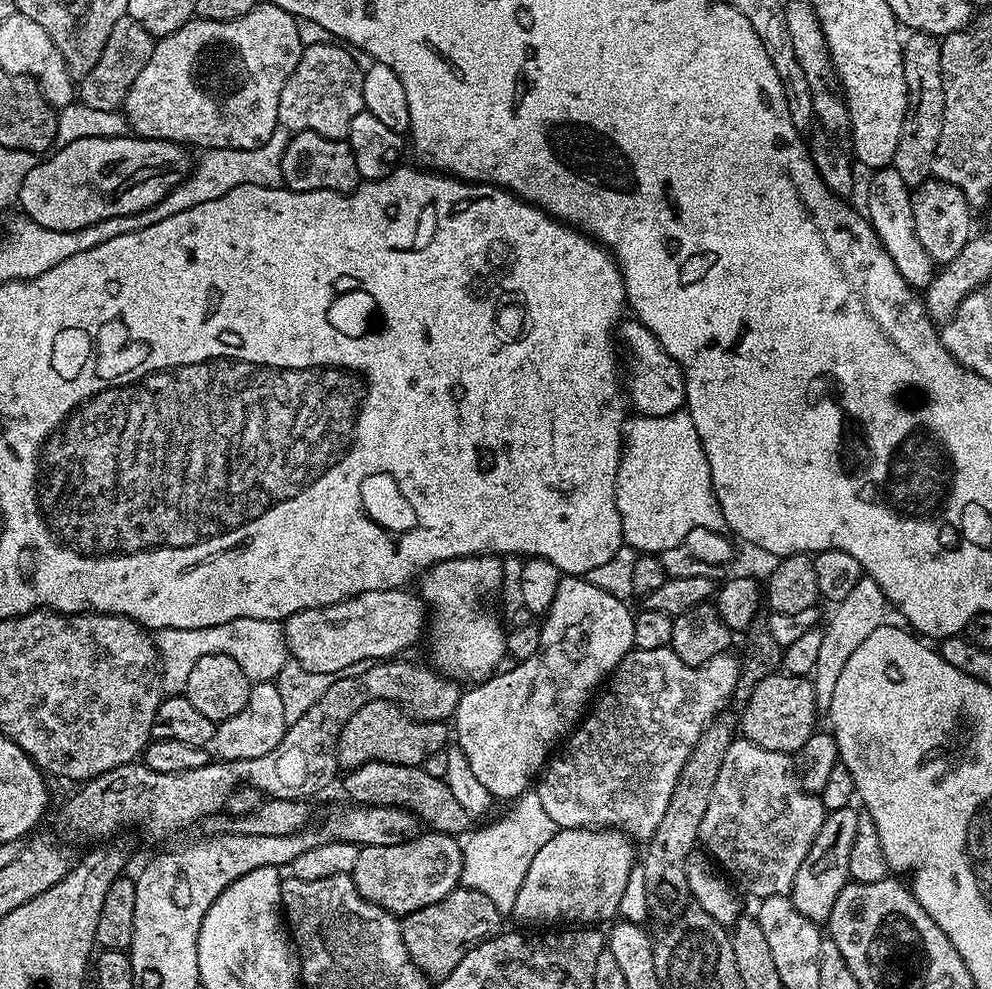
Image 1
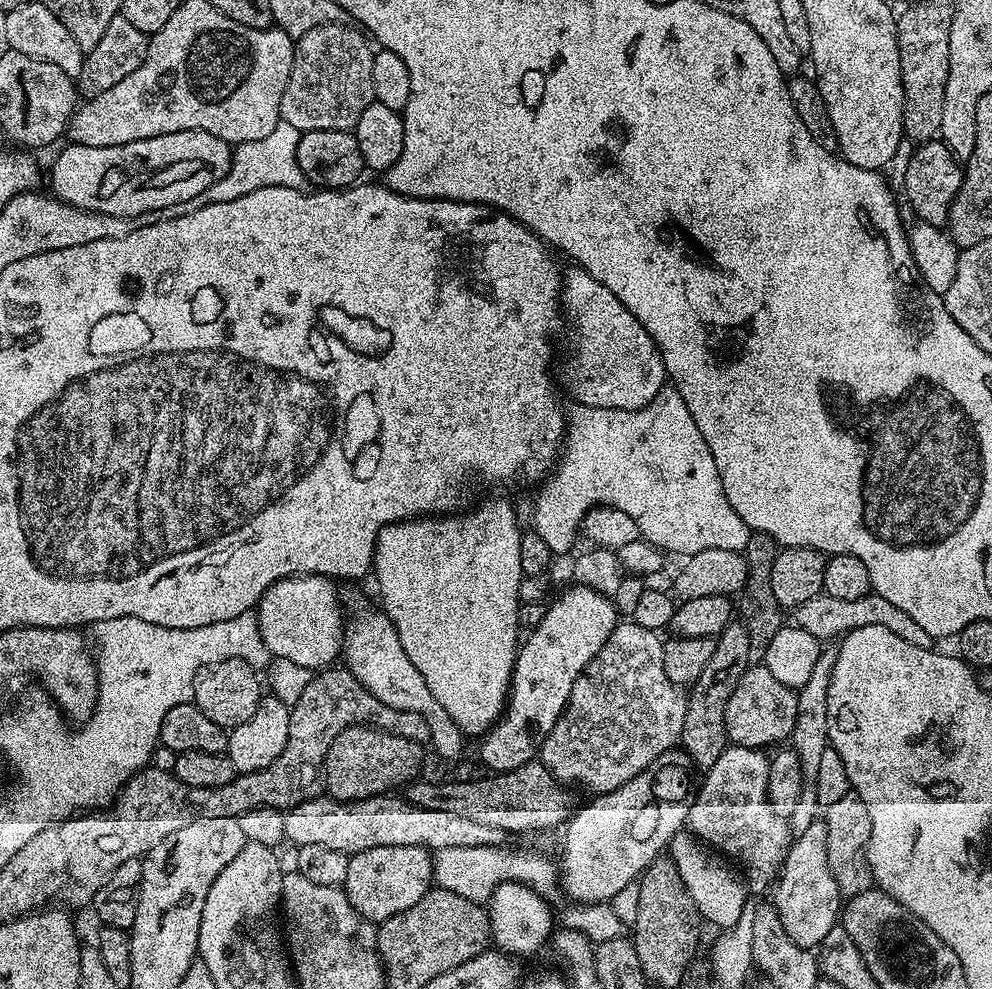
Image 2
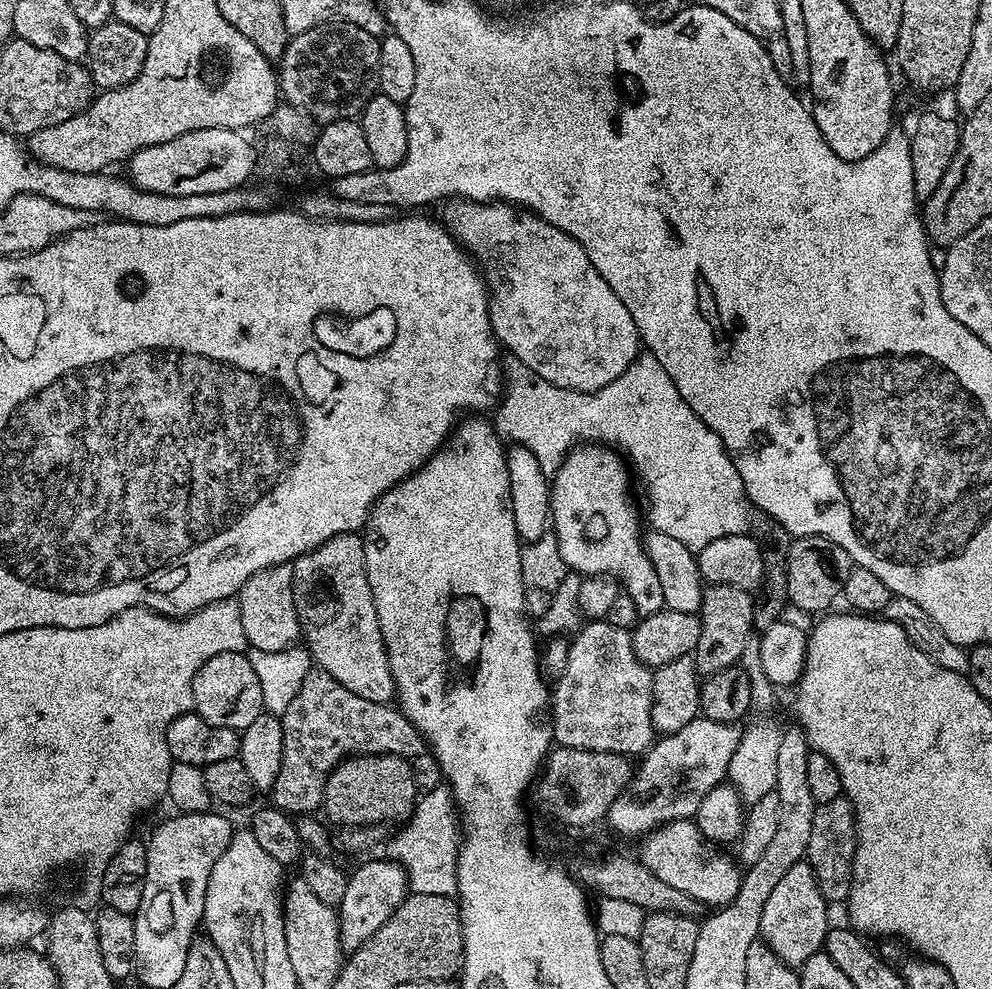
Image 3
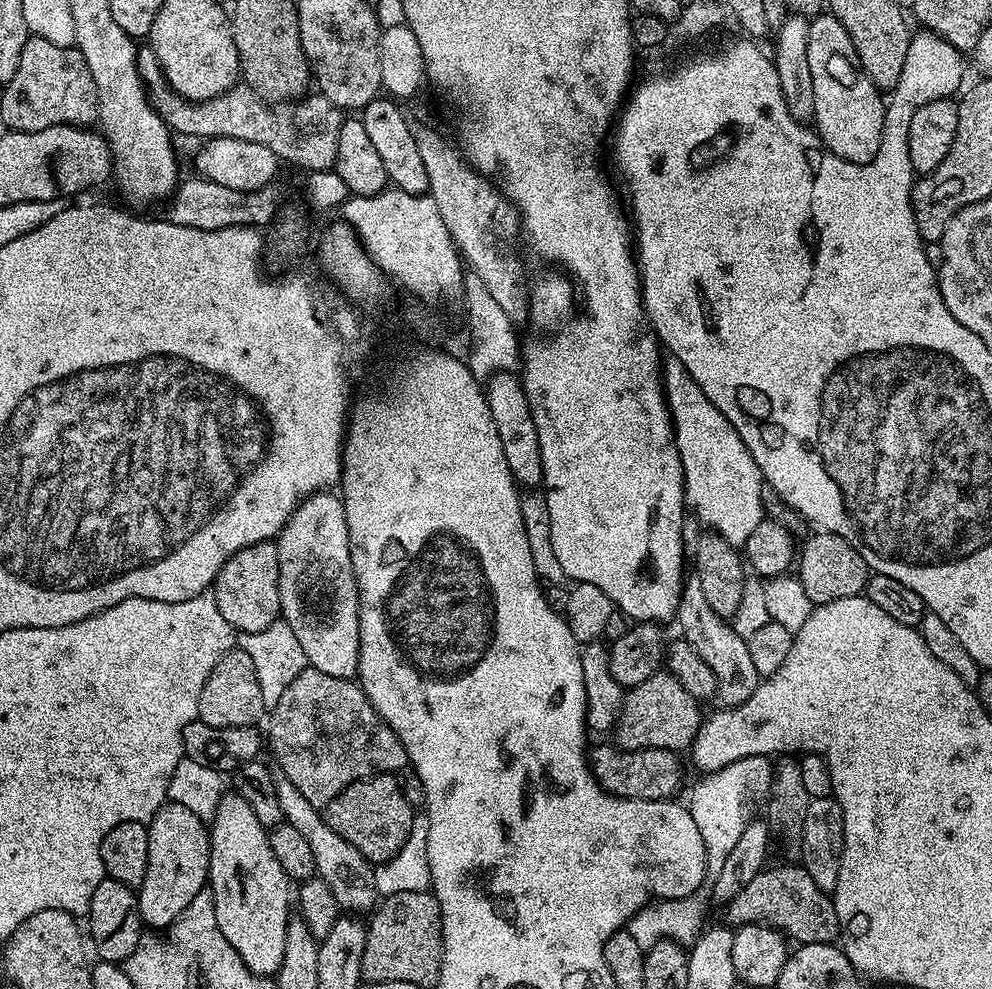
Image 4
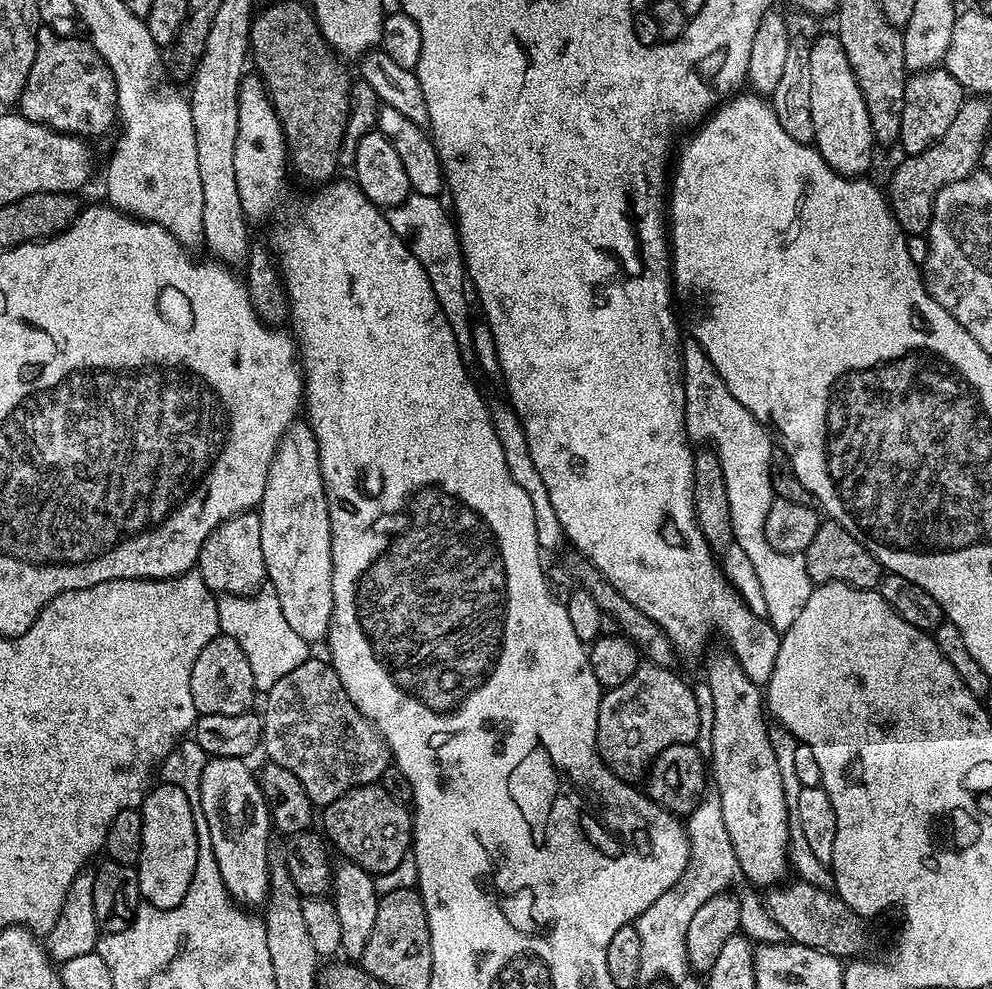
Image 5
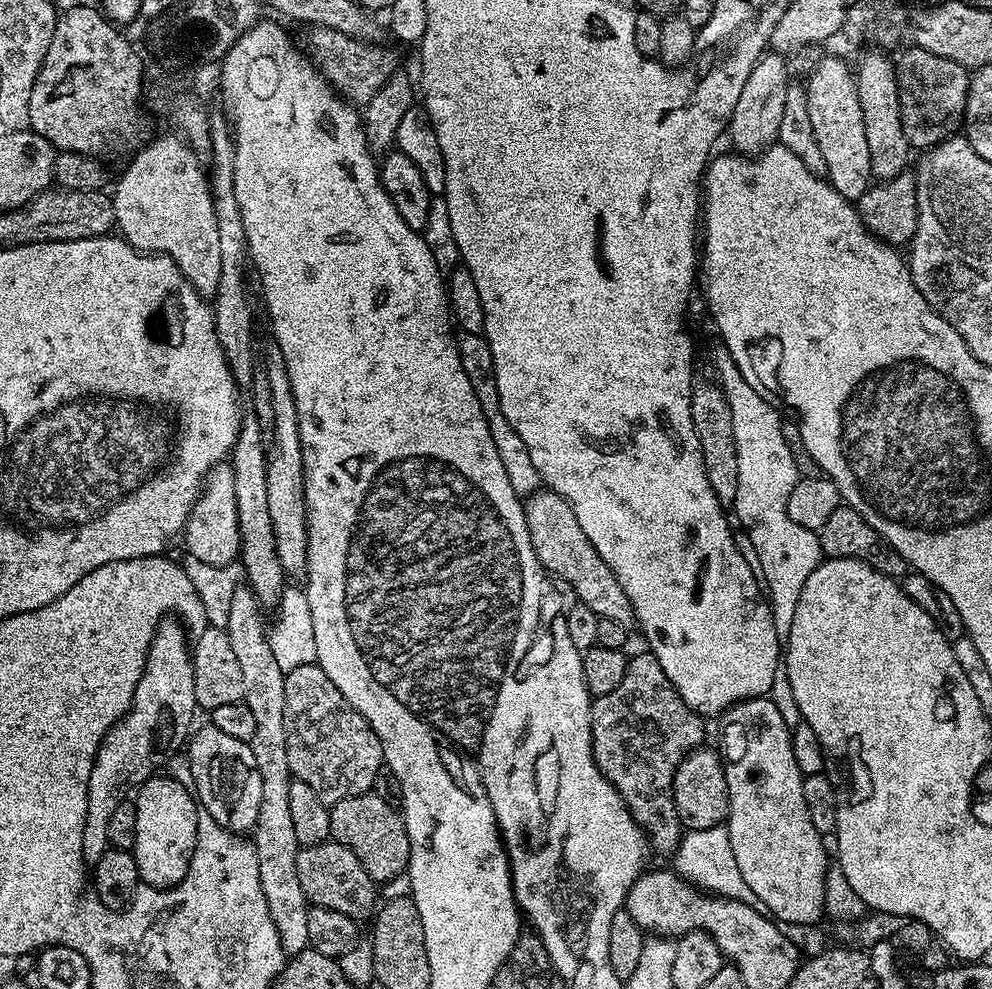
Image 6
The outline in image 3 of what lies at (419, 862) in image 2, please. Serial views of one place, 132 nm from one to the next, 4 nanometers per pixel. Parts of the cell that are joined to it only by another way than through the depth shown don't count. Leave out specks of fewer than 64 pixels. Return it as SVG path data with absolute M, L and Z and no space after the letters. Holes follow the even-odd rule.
M387 858L379 859L368 860L351 869L346 882L346 894L342 894L342 902L338 905L340 943L345 953L357 952L410 894L402 866Z

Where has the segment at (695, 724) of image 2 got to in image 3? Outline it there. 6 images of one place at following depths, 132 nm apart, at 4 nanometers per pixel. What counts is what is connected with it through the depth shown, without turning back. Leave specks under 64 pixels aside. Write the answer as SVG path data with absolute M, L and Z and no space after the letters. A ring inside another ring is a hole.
M713 584L705 587L699 610L702 634L694 653L696 671L707 678L728 668L737 667L746 642L754 639L754 596L738 586Z

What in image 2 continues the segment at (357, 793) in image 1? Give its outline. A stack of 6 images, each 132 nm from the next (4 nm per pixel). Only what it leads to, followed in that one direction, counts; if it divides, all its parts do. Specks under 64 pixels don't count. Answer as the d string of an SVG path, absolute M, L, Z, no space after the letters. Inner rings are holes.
M529 762L509 772L484 775L488 776L481 780L449 778L443 784L417 779L407 785L406 799L419 808L444 810L462 818L474 818L474 822L482 822L482 826L498 826L505 834L559 829L573 815L574 805L568 797L569 789L555 780L544 764Z

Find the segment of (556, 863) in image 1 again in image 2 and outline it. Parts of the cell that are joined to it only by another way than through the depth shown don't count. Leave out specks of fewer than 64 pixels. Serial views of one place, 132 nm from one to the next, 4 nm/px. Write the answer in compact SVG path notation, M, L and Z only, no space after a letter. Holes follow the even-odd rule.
M673 750L663 752L646 770L642 770L630 782L618 786L618 790L603 793L599 798L592 798L585 808L580 807L563 825L564 845L560 848L560 864L558 860L558 880L564 883L564 892L577 905L603 904L615 901L619 892L640 879L640 875L661 859L660 852L669 847L672 839L687 825L688 805L694 795L694 780L692 784L694 765L687 752Z

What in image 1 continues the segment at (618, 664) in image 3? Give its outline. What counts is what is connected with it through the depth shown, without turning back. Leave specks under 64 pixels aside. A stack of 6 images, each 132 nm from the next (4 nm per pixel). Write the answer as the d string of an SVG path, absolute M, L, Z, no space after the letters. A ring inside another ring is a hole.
M633 647L632 651L626 654L626 658L622 658L620 665L612 671L612 675L606 681L606 687L595 697L594 703L587 709L586 715L563 741L562 747L559 749L559 752L561 751L560 756L559 752L553 755L544 765L538 777L534 791L538 794L546 814L550 814L550 819L554 821L557 829L610 828L623 832L625 836L636 842L639 840L647 842L651 839L654 832L658 830L658 824L666 815L666 808L670 806L670 796L674 794L674 786L678 786L678 774L682 774L682 766L686 766L686 758L690 758L698 738L708 727L708 723L729 707L732 693L735 692L736 683L740 677L740 666L741 661L735 660L732 654L721 654L710 658L710 662L705 664L690 666L686 662L682 662L682 658L678 658L678 654L674 654L671 647L659 648L658 650L642 650Z

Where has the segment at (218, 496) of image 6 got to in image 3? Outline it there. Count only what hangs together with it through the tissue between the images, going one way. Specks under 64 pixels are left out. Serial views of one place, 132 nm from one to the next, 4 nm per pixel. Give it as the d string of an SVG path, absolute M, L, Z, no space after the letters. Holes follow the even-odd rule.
M275 564L266 570L258 570L240 587L238 593L242 614L242 627L246 630L248 648L264 651L280 651L293 647L301 639L298 610L295 608L294 590L292 589L292 564Z

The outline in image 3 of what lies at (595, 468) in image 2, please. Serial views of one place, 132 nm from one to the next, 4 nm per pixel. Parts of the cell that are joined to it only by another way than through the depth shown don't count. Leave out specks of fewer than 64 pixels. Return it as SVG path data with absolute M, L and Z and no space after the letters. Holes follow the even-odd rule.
M641 351L626 374L596 392L577 392L572 388L552 385L546 382L546 378L534 374L530 366L515 358L503 361L502 380L502 399L494 412L496 432L505 441L534 454L547 477L556 475L565 456L581 442L615 446L627 457L635 475L637 472L644 483L649 504L646 520L652 523L651 527L655 531L671 534L673 538L678 538L678 542L693 550L704 548L714 542L714 538L739 536L748 532L748 495L744 492L742 478L738 478L738 470L734 470L734 462L724 449L722 438L718 438L718 434L714 434L714 430L710 430L710 426L706 426L706 422L702 422L702 418L690 410L690 402L678 394L678 386L674 386L670 374L666 374L662 362L658 362L652 352Z

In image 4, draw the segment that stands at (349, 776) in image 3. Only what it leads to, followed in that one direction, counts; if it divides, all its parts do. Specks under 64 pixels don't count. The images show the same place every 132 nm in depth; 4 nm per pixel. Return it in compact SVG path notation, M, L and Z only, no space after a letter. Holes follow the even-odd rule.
M379 772L377 776L368 776L346 786L346 790L342 790L342 794L338 794L338 798L330 801L322 811L330 830L342 834L350 846L362 850L373 865L385 864L402 850L414 819L413 805L406 802L399 779L390 772Z

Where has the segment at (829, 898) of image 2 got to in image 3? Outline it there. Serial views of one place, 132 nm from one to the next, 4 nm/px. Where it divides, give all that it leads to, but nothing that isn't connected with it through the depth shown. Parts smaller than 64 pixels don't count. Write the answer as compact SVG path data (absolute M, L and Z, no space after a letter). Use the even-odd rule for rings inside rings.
M807 862L790 866L762 909L759 939L768 944L782 962L799 969L815 952L823 949L830 927L828 908L829 901L825 900L812 867Z

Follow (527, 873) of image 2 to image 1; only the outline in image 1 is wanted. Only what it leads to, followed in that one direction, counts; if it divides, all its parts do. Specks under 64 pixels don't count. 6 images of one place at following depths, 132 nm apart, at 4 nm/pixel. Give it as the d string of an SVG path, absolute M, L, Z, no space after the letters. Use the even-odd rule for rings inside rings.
M534 790L525 792L509 808L512 809L501 820L477 832L469 831L466 836L468 841L465 839L462 844L460 884L470 890L478 890L478 894L486 894L486 898L498 906L501 914L512 913L522 878L526 878L526 870L530 870L534 854L538 854L538 850L542 850L542 846L546 846L546 842L550 842L558 830Z

